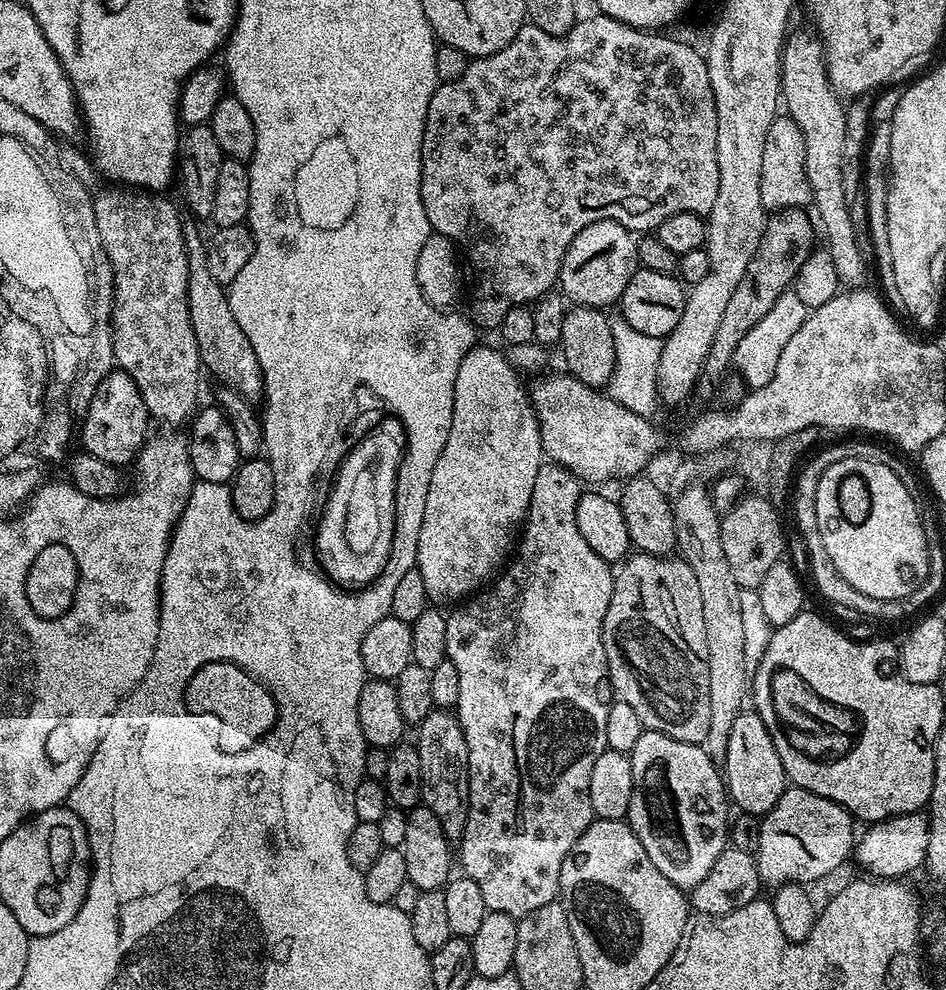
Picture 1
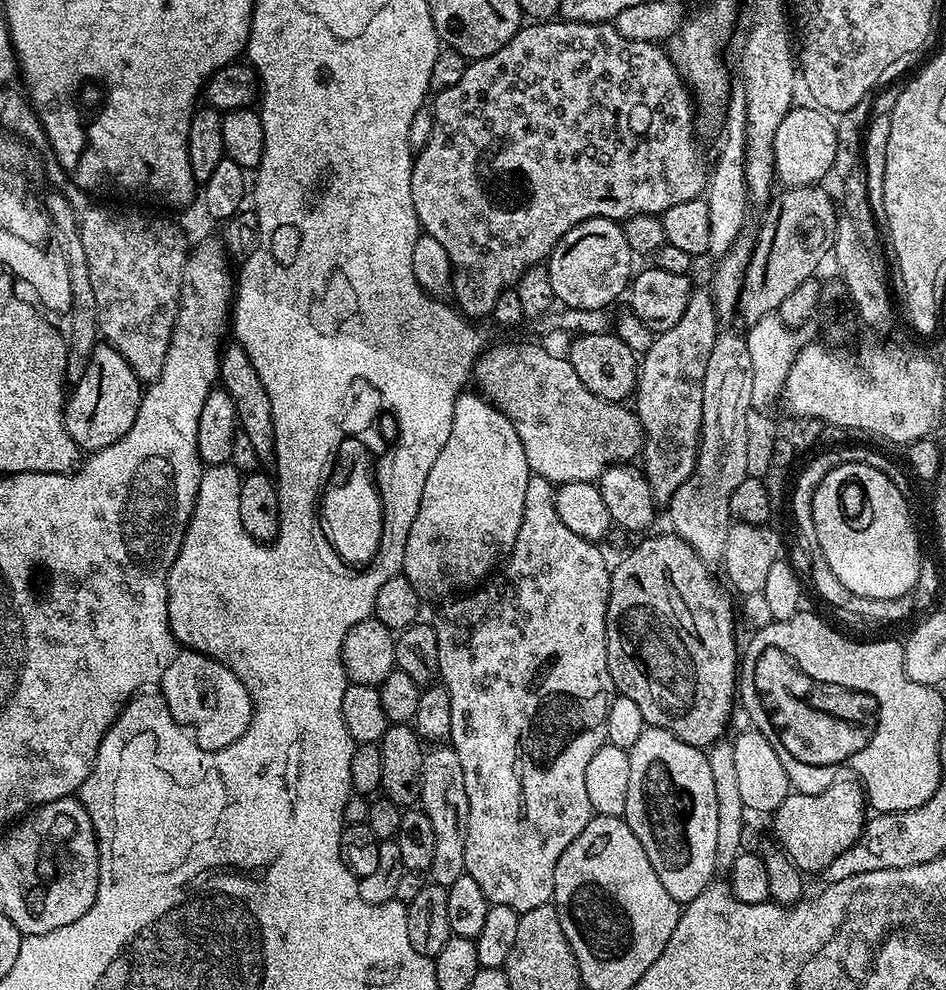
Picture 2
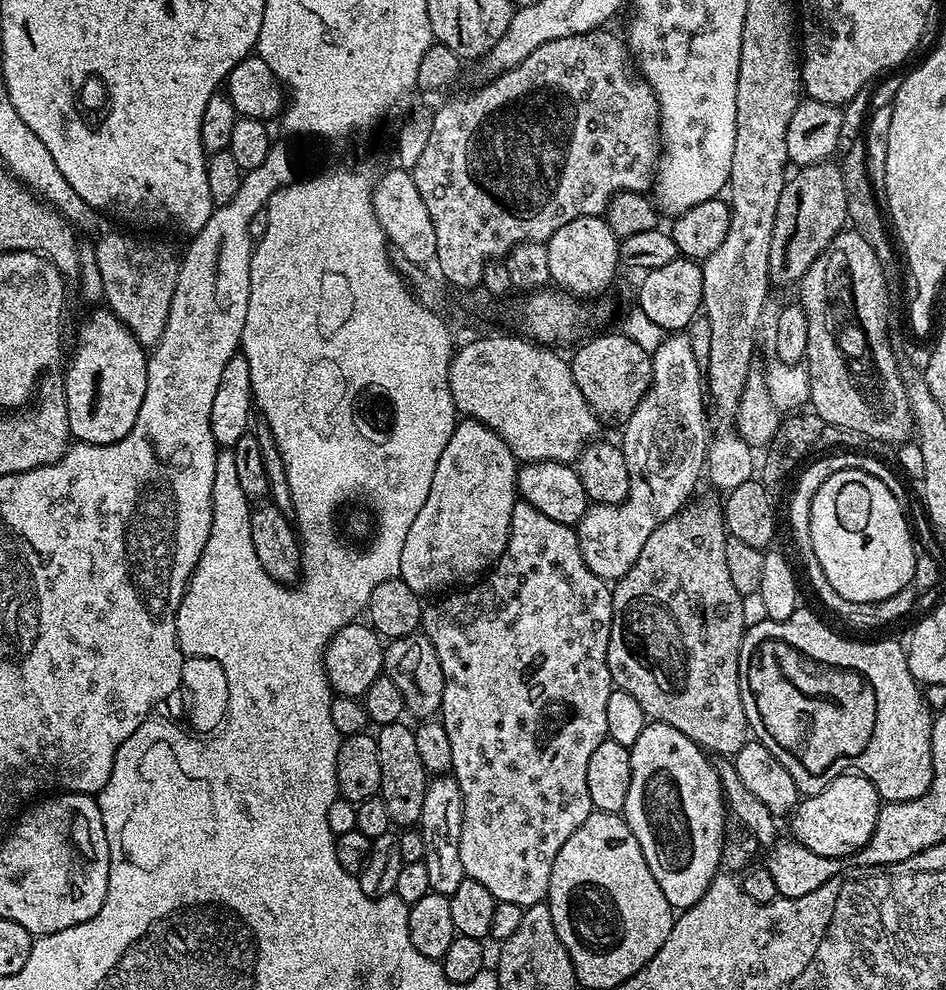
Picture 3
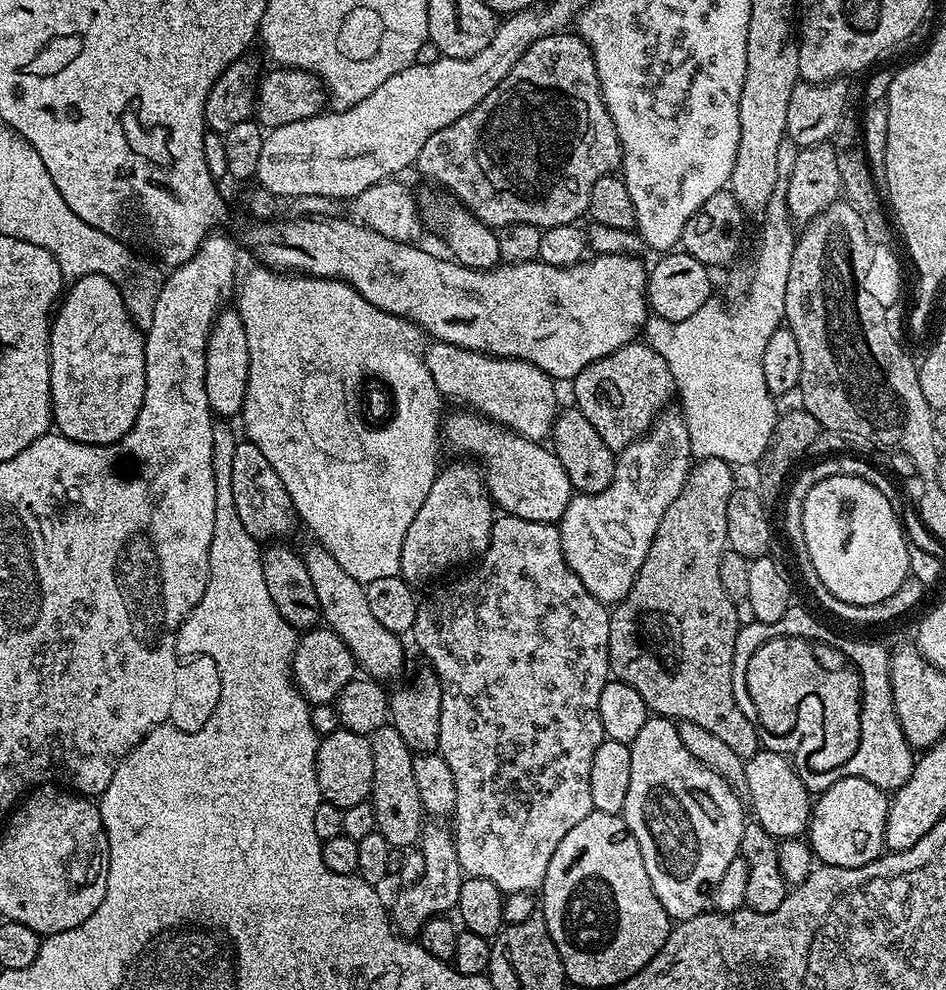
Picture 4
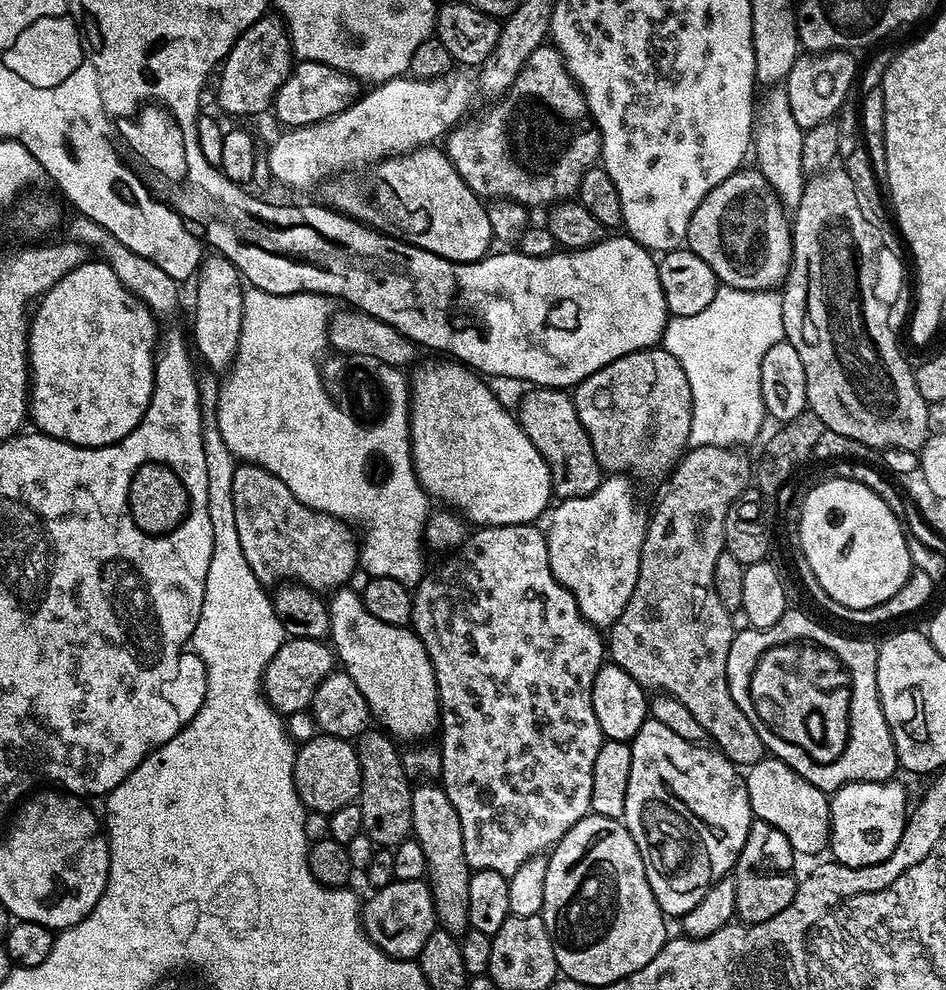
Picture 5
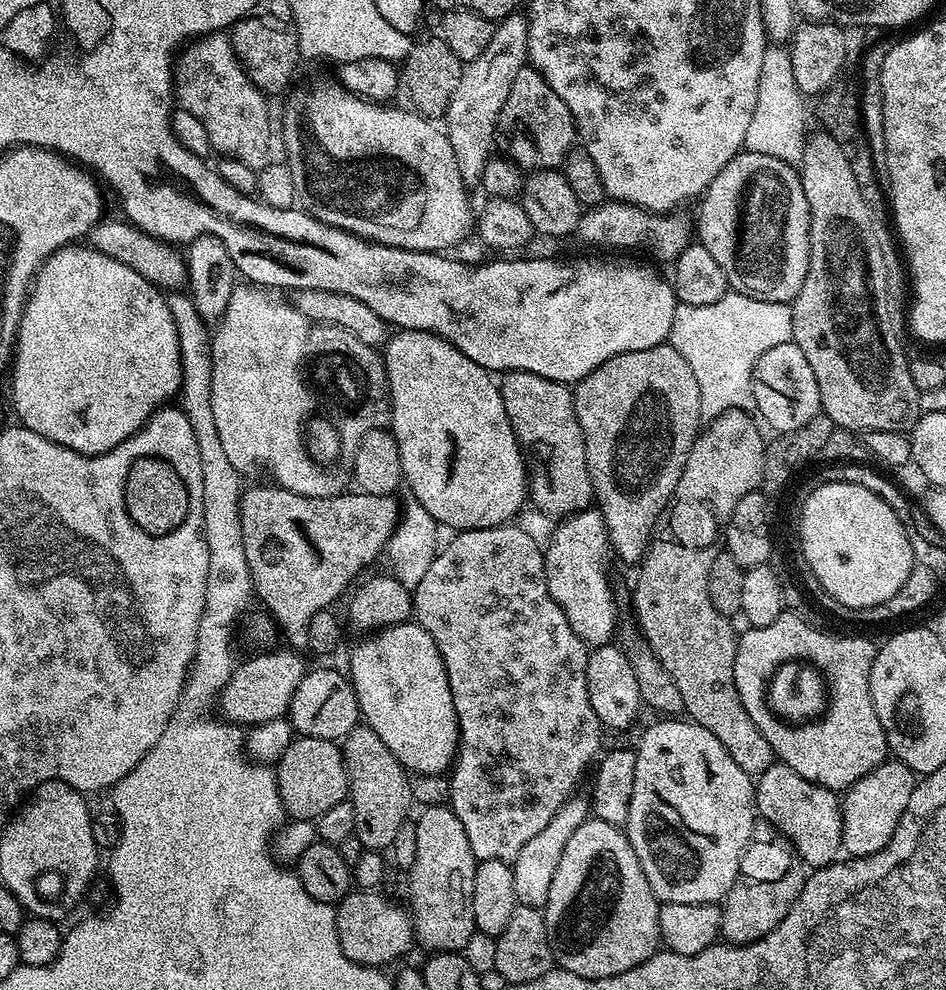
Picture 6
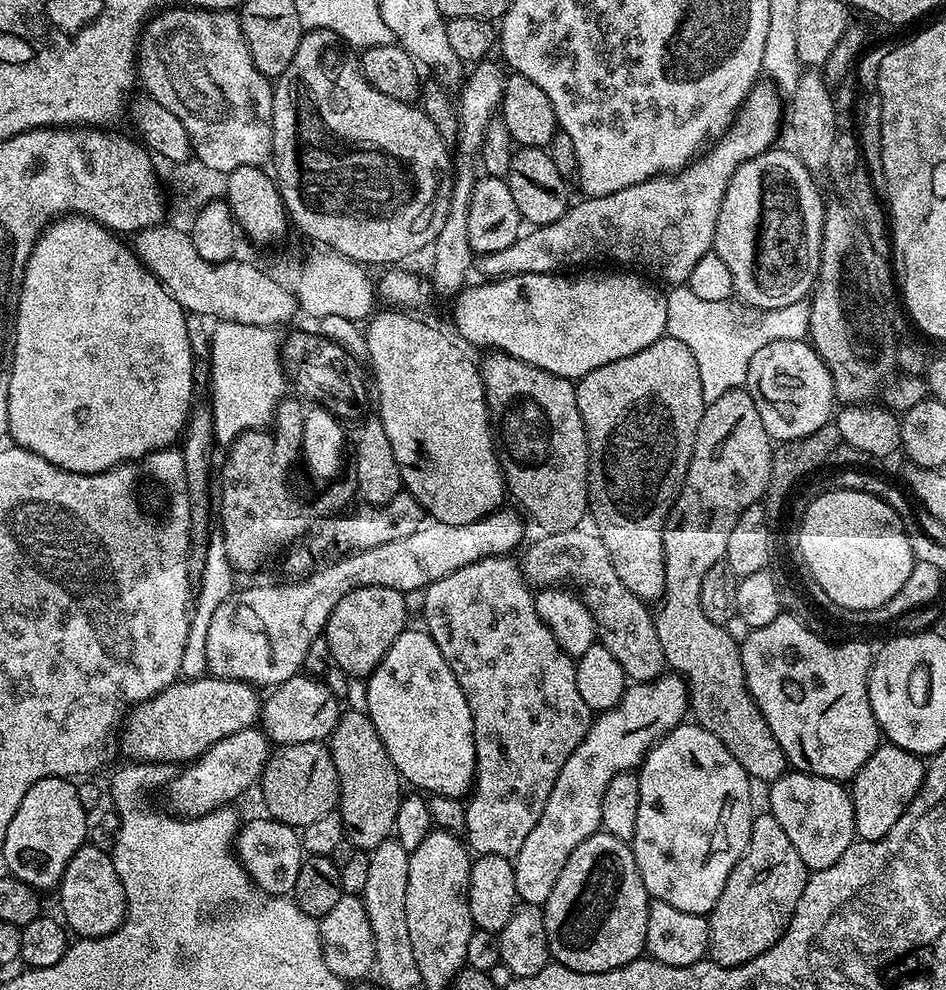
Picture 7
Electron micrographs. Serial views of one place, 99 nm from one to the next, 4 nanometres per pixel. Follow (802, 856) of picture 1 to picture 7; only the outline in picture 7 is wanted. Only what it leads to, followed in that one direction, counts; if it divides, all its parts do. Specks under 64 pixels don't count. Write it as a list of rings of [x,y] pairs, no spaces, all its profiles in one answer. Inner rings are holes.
[[[881,743],[874,754],[870,754],[866,762],[862,762],[850,781],[857,837],[861,840],[880,840],[886,836],[894,822],[902,818],[910,802],[920,792],[924,785],[925,771],[926,764],[921,757],[893,744]]]

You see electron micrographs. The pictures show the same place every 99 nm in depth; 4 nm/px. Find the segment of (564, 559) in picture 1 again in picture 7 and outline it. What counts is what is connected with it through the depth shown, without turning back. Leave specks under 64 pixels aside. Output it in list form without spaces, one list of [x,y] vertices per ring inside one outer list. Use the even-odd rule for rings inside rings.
[[[511,555],[487,556],[481,560],[470,562],[470,566],[462,566],[454,570],[454,574],[446,574],[446,578],[438,578],[423,589],[424,624],[428,635],[434,638],[438,650],[442,650],[442,658],[454,670],[454,678],[458,678],[458,686],[462,686],[462,694],[466,694],[466,702],[470,706],[470,714],[474,718],[474,750],[476,751],[476,778],[470,795],[466,800],[466,822],[464,832],[466,843],[476,856],[498,854],[514,858],[518,850],[522,850],[522,842],[538,826],[538,818],[542,818],[542,810],[546,810],[546,798],[550,798],[550,790],[554,790],[554,782],[558,782],[558,774],[562,766],[566,766],[566,758],[574,754],[578,742],[587,734],[592,725],[594,713],[582,702],[582,694],[578,694],[578,678],[576,677],[576,660],[560,649],[560,643],[554,634],[544,625],[536,609],[536,598],[519,563],[512,561]]]

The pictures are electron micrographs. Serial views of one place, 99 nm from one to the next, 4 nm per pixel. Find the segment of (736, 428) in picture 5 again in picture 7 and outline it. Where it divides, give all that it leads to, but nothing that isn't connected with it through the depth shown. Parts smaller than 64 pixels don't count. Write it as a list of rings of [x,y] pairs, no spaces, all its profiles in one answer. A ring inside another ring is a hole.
[[[672,286],[666,292],[667,335],[680,336],[680,320],[696,320],[708,312],[704,337],[700,337],[696,328],[688,328],[682,332],[683,339],[690,346],[690,354],[694,354],[694,362],[698,362],[698,378],[702,378],[702,394],[708,402],[722,398],[722,394],[726,394],[731,388],[741,387],[747,381],[750,358],[754,358],[754,354],[758,354],[762,346],[783,340],[808,340],[810,303],[807,299],[790,302],[790,306],[763,310],[728,307],[732,306],[702,302],[702,298],[697,298],[687,286]]]

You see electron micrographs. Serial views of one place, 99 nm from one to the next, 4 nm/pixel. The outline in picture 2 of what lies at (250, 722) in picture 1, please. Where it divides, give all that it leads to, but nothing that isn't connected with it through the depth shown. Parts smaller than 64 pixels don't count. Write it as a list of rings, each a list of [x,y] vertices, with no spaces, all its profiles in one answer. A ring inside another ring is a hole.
[[[192,649],[179,651],[174,662],[163,672],[158,688],[176,724],[185,727],[192,722],[198,726],[199,748],[207,752],[220,752],[232,745],[244,735],[253,720],[255,704],[252,693],[225,664],[201,652]]]

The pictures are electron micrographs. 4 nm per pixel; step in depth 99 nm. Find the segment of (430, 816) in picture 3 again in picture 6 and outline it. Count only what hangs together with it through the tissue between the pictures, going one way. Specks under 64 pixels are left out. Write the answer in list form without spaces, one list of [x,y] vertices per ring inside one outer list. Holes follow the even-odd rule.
[[[353,890],[344,896],[336,909],[338,946],[350,962],[380,968],[392,964],[414,948],[414,931],[409,909],[403,903],[387,900],[380,890]]]

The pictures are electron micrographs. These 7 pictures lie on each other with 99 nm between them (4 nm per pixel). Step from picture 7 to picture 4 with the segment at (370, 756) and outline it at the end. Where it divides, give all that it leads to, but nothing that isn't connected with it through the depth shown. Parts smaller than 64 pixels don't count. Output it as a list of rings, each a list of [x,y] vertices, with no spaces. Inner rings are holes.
[[[391,723],[374,730],[370,739],[374,750],[374,786],[370,803],[374,806],[376,815],[376,831],[382,834],[382,838],[386,838],[386,842],[393,849],[411,849],[419,841],[426,823],[418,785],[414,782],[414,754],[406,746],[402,734],[398,734],[398,730]]]

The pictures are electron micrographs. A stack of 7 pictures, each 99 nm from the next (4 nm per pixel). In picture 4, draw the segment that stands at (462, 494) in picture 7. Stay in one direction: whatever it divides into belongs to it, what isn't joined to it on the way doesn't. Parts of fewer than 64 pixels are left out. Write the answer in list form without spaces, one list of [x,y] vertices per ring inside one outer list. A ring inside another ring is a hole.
[[[456,410],[453,416],[445,415],[442,420],[442,440],[456,452],[461,452],[461,457],[475,458],[484,469],[482,475],[485,484],[488,485],[488,494],[492,498],[492,503],[501,513],[518,518],[526,518],[530,522],[542,522],[543,524],[556,524],[566,514],[566,506],[572,500],[574,489],[570,478],[566,478],[566,469],[562,462],[558,462],[556,453],[551,447],[535,440],[527,440],[526,437],[512,432],[509,428],[503,428],[500,424],[495,424],[493,420],[478,412],[471,410]]]

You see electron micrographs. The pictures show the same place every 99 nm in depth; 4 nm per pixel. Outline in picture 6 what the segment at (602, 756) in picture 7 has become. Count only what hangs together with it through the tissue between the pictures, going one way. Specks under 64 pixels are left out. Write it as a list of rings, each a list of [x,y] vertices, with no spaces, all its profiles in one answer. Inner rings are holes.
[[[580,794],[573,795],[572,799],[565,802],[562,810],[550,818],[550,823],[539,834],[534,834],[522,850],[518,850],[515,860],[511,861],[514,874],[514,894],[517,905],[525,904],[531,908],[543,909],[550,894],[550,882],[554,882],[554,874],[558,871],[558,862],[562,858],[562,850],[566,850],[566,842],[574,835],[574,830],[582,826],[590,816],[590,804]]]

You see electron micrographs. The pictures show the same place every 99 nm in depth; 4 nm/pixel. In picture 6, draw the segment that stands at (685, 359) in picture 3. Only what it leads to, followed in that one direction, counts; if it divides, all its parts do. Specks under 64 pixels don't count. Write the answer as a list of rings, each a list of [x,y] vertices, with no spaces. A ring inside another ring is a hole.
[[[592,506],[583,512],[573,512],[565,516],[552,532],[552,541],[543,549],[544,573],[546,574],[546,590],[550,590],[550,598],[562,606],[566,614],[566,622],[570,622],[570,630],[582,638],[589,649],[601,648],[613,639],[612,631],[616,628],[616,600],[612,597],[612,584],[608,581],[608,559],[613,559],[612,544],[608,541],[608,527],[602,514]]]

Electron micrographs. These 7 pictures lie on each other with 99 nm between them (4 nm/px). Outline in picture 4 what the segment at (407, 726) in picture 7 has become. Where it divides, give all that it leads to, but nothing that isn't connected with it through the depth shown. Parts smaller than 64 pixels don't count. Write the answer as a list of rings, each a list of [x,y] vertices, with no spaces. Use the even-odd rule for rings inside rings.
[[[311,542],[299,549],[304,559],[306,570],[310,570],[310,582],[314,582],[314,594],[318,594],[320,614],[323,623],[334,630],[346,642],[357,665],[364,668],[373,680],[388,682],[404,668],[404,644],[397,633],[386,630],[378,618],[374,618],[370,610],[370,601],[366,599],[366,587],[359,580],[350,578],[338,562],[334,562],[334,554],[326,550],[318,542]]]

